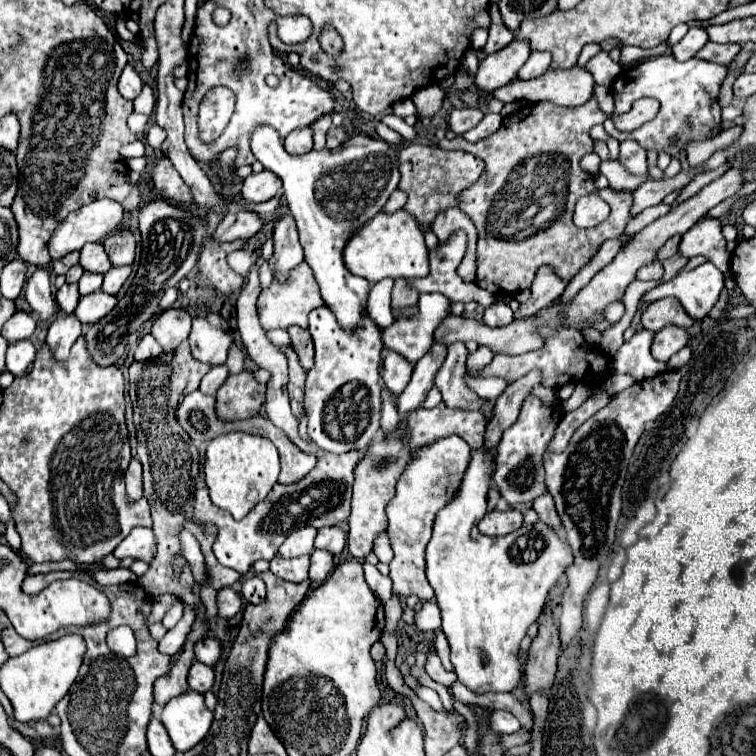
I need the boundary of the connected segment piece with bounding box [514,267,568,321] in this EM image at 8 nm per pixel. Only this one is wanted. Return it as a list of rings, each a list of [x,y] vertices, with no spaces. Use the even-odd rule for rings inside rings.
[[[542,267],[542,271],[538,271],[532,287],[530,287],[530,299],[526,303],[522,303],[518,307],[518,311],[514,313],[514,319],[530,319],[536,317],[540,311],[548,309],[566,289],[568,283],[562,283],[562,279],[558,279],[548,267]]]

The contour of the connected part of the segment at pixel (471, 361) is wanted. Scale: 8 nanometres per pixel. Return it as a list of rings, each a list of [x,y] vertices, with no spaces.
[[[480,345],[474,353],[470,353],[468,357],[468,367],[484,367],[490,357],[494,357],[494,351],[488,345]]]

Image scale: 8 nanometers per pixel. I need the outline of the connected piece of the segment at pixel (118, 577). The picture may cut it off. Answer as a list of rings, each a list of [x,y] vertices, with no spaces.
[[[98,569],[94,573],[90,573],[94,581],[98,581],[98,585],[108,587],[108,585],[118,585],[118,583],[134,583],[138,577],[130,571],[130,569]]]

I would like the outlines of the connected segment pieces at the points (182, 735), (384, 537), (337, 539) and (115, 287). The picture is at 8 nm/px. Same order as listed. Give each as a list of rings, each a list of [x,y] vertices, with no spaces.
[[[186,691],[170,699],[162,707],[162,723],[178,751],[188,751],[200,743],[214,719],[214,713],[206,707],[204,695],[196,691]]]
[[[380,533],[374,541],[374,553],[376,557],[382,561],[382,563],[388,563],[392,559],[392,547],[390,547],[390,541],[388,541],[388,533]]]
[[[324,527],[324,529],[320,529],[318,535],[316,535],[316,543],[314,543],[316,549],[326,549],[336,559],[340,557],[344,545],[346,545],[346,533],[344,533],[342,527]]]
[[[124,265],[124,267],[112,267],[110,271],[104,273],[104,285],[102,285],[102,291],[110,293],[110,295],[116,295],[120,291],[120,287],[124,285],[124,281],[128,279],[128,275],[132,273],[132,267],[130,265]]]

